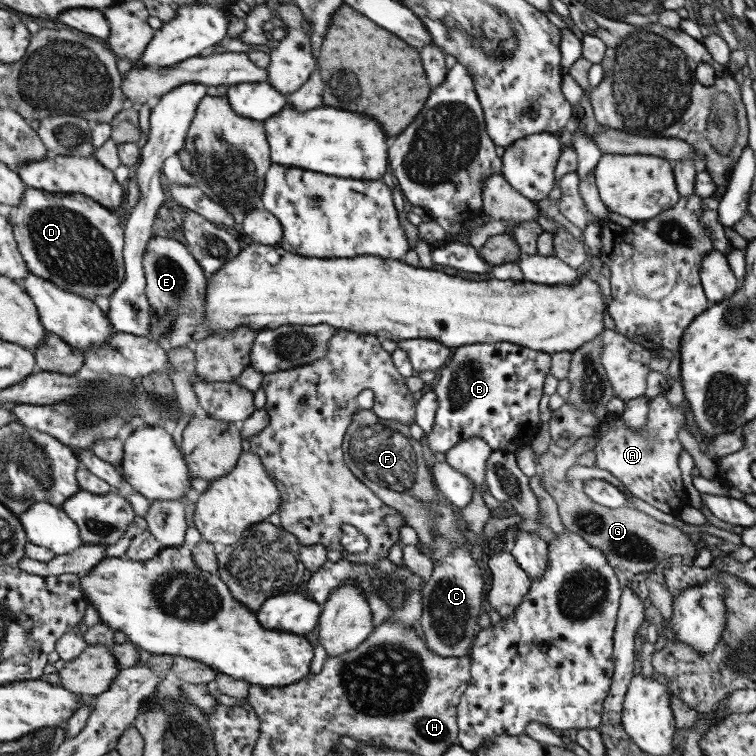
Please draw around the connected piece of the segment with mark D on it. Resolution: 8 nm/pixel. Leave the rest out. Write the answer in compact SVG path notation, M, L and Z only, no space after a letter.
M26 187L21 202L17 202L17 206L9 206L9 214L6 216L9 225L13 227L17 249L33 276L45 278L61 290L92 301L95 296L109 298L123 282L125 271L121 257L124 246L122 225L111 210L93 202L91 198L79 193L57 194Z

